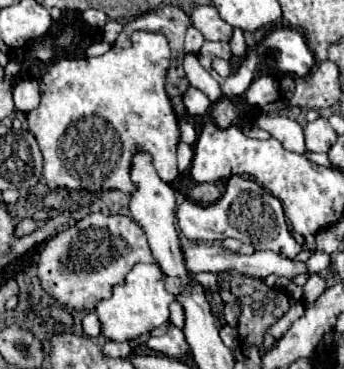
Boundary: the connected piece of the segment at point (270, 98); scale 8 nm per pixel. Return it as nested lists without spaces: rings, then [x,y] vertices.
[[[261,73],[251,83],[251,87],[245,91],[245,97],[247,97],[249,105],[253,105],[253,107],[265,107],[267,103],[273,103],[273,101],[279,99],[279,83],[271,75]]]

